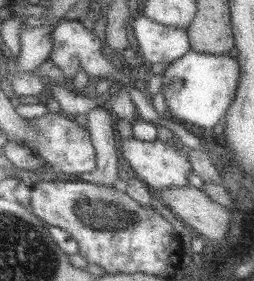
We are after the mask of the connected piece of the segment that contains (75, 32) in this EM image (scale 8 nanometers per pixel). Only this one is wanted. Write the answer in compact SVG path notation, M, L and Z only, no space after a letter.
M82 17L75 20L62 19L59 25L54 28L51 33L54 49L51 55L51 60L64 70L67 84L80 73L85 71L89 77L98 77L111 79L116 82L116 77L122 77L120 72L123 70L123 65L120 63L111 63L102 47L106 46L104 34L99 29L88 29L82 23Z

